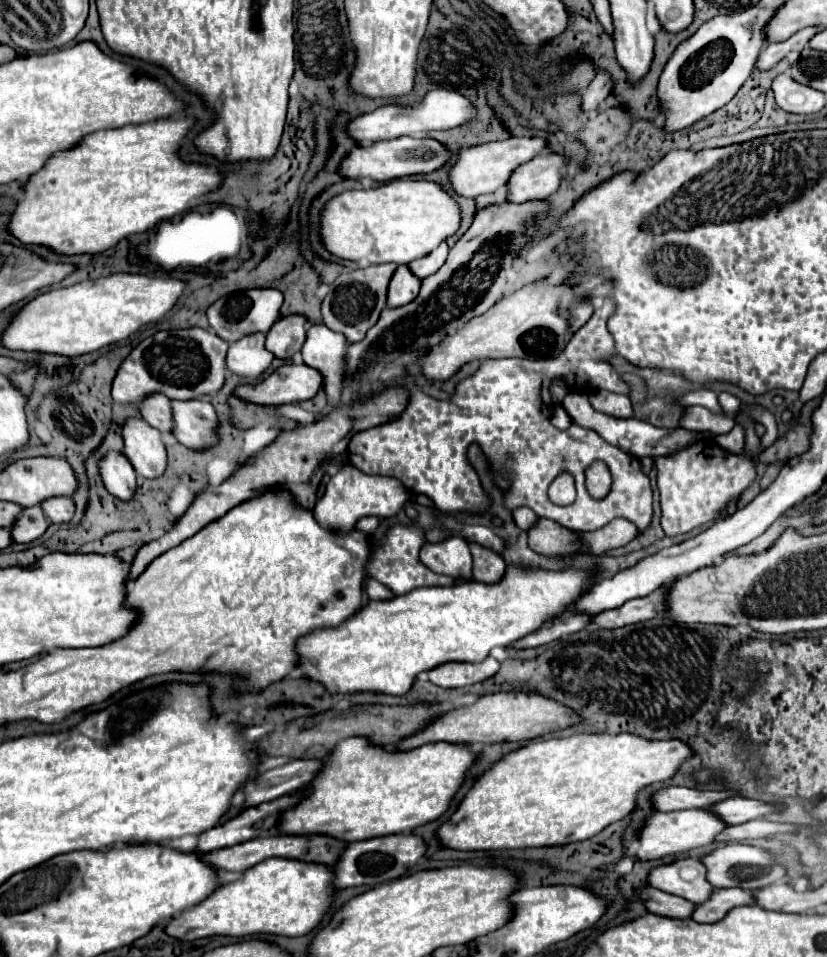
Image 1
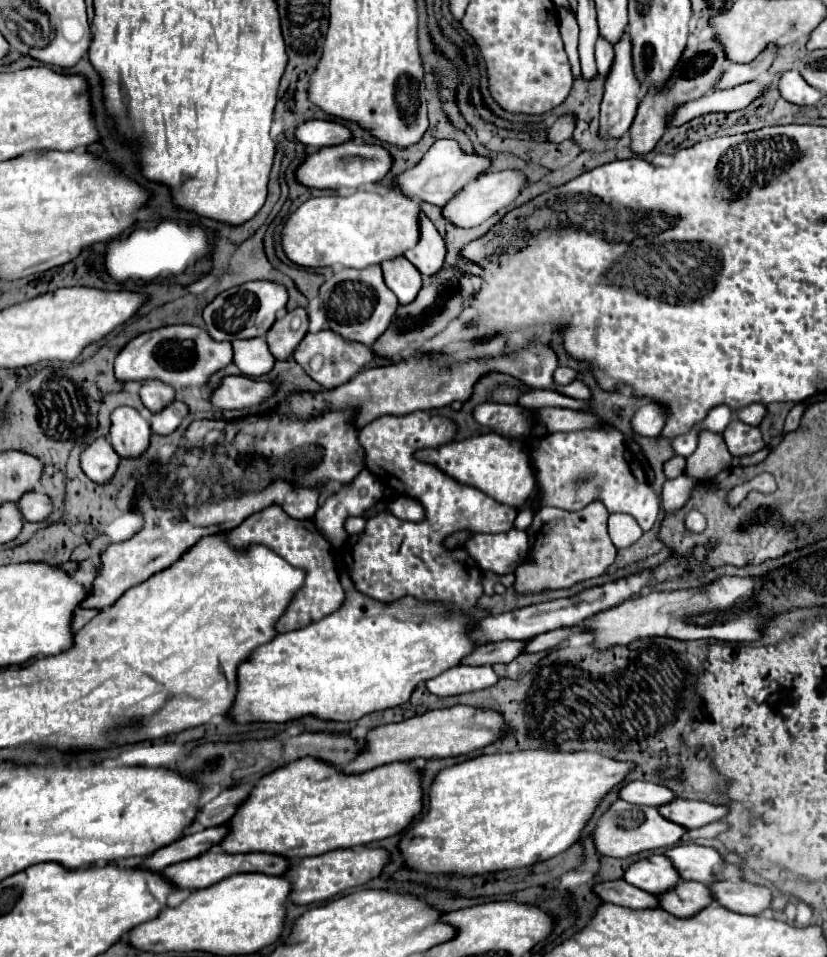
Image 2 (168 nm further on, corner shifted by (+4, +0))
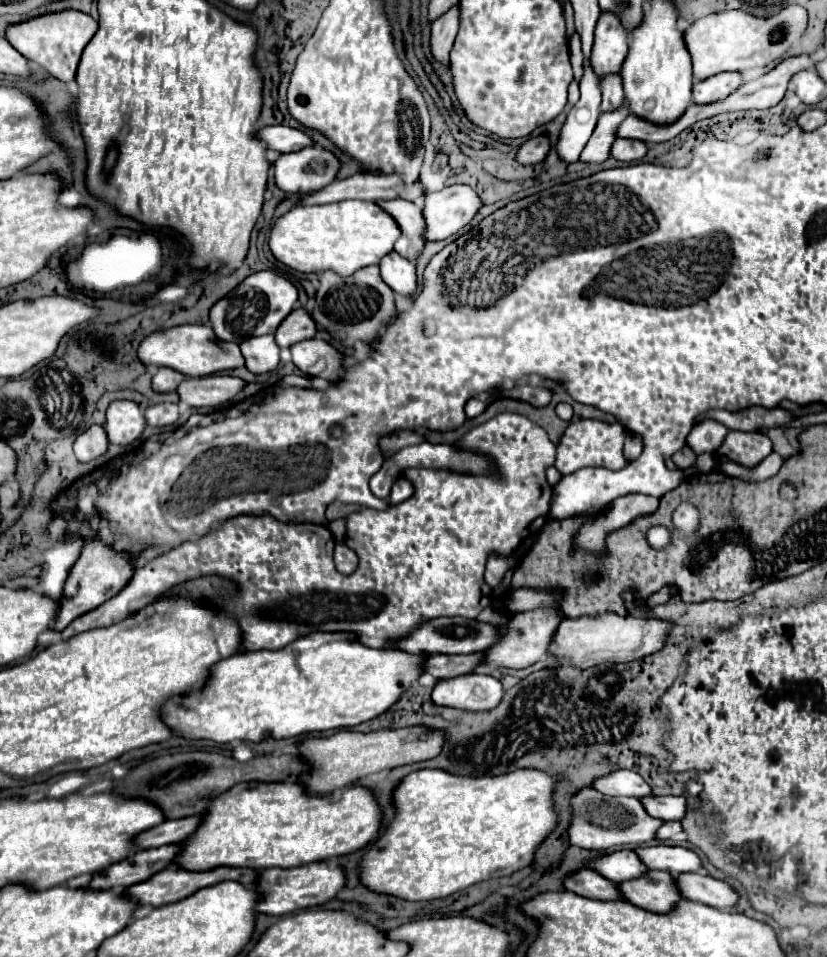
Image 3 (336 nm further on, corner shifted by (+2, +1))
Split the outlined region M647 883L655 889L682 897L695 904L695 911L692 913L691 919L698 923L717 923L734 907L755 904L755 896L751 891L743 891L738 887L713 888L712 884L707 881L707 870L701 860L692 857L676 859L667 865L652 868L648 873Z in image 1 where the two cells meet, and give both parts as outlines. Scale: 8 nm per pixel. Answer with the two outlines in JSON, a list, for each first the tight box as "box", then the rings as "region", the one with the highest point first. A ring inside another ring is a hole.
[{"box":[648,857,714,904],"region":[[[692,857],[659,865],[648,873],[649,886],[682,897],[693,904],[707,902],[714,888],[707,881],[707,870],[701,860]]]},{"box":[691,888,755,923],"region":[[[714,888],[707,902],[695,904],[691,919],[698,923],[717,923],[734,907],[755,904],[751,891],[735,888]]]}]

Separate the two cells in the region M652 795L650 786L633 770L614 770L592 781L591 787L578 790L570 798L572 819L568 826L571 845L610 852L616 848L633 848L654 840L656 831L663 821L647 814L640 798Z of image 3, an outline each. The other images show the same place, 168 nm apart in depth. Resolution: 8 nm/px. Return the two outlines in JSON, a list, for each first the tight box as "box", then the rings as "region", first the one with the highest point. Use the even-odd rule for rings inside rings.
[{"box":[591,770,652,798],"region":[[[614,770],[592,781],[591,787],[612,797],[643,798],[652,795],[650,786],[633,770]]]},{"box":[568,787,663,852],"region":[[[584,787],[570,798],[572,819],[568,826],[568,840],[571,845],[610,852],[616,848],[633,848],[654,840],[656,831],[663,821],[647,814],[639,798],[612,797],[601,794],[593,787]]]}]

